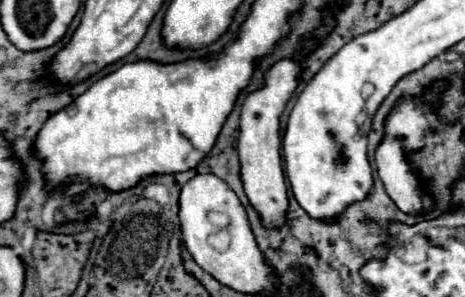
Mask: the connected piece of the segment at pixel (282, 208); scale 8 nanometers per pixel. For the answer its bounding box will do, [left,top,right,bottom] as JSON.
[237,60,299,228]

